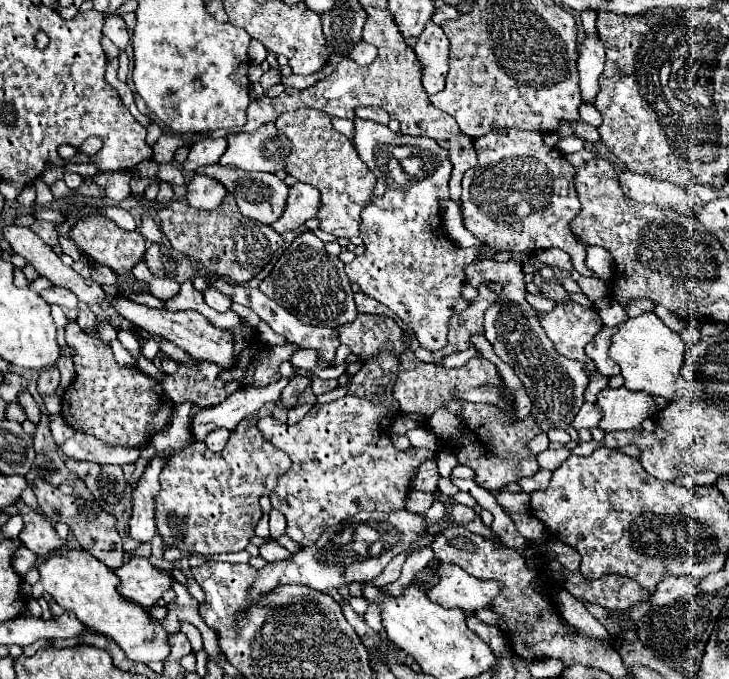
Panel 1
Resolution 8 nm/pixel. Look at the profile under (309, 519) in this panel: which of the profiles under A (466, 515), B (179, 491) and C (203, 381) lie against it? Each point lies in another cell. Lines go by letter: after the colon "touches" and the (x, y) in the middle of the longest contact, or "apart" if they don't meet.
A: apart
B: touches (277, 448)
C: apart

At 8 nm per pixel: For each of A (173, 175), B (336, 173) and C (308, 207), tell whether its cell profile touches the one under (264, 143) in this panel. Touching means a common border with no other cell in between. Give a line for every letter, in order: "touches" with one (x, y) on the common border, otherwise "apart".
A: apart
B: touches (288, 141)
C: apart

